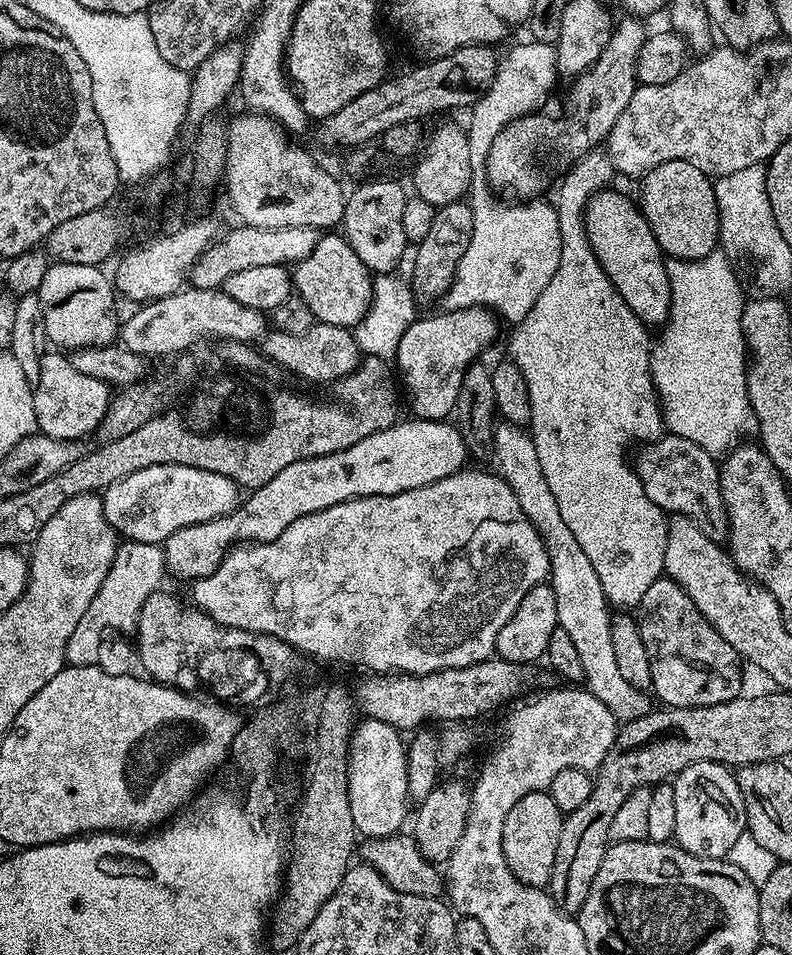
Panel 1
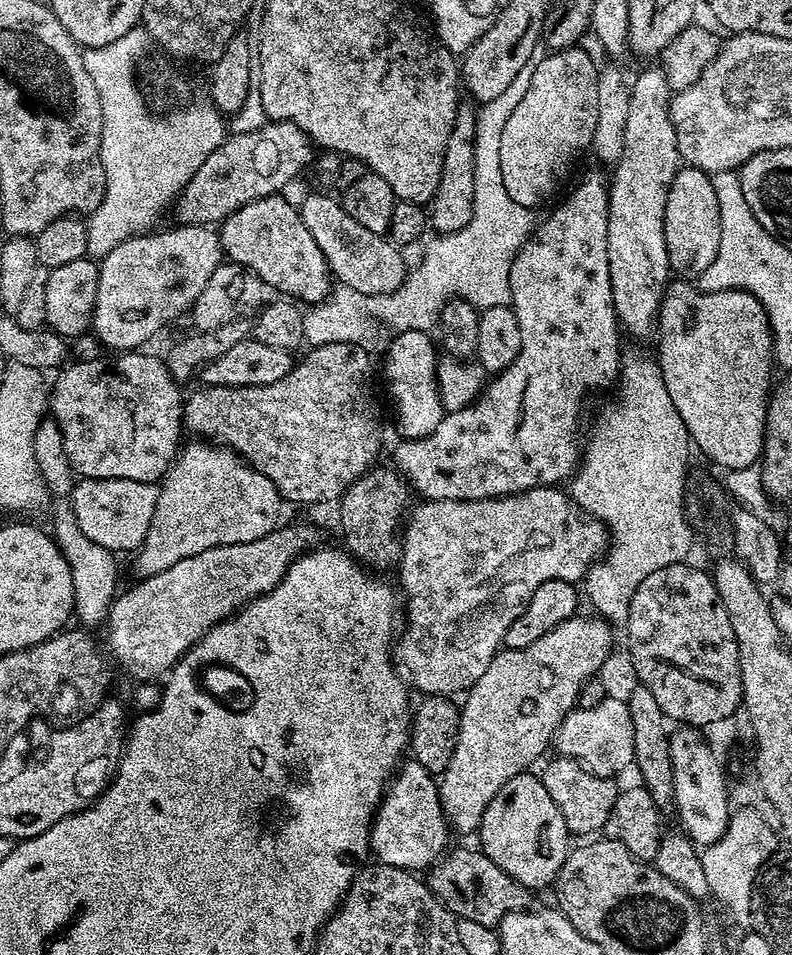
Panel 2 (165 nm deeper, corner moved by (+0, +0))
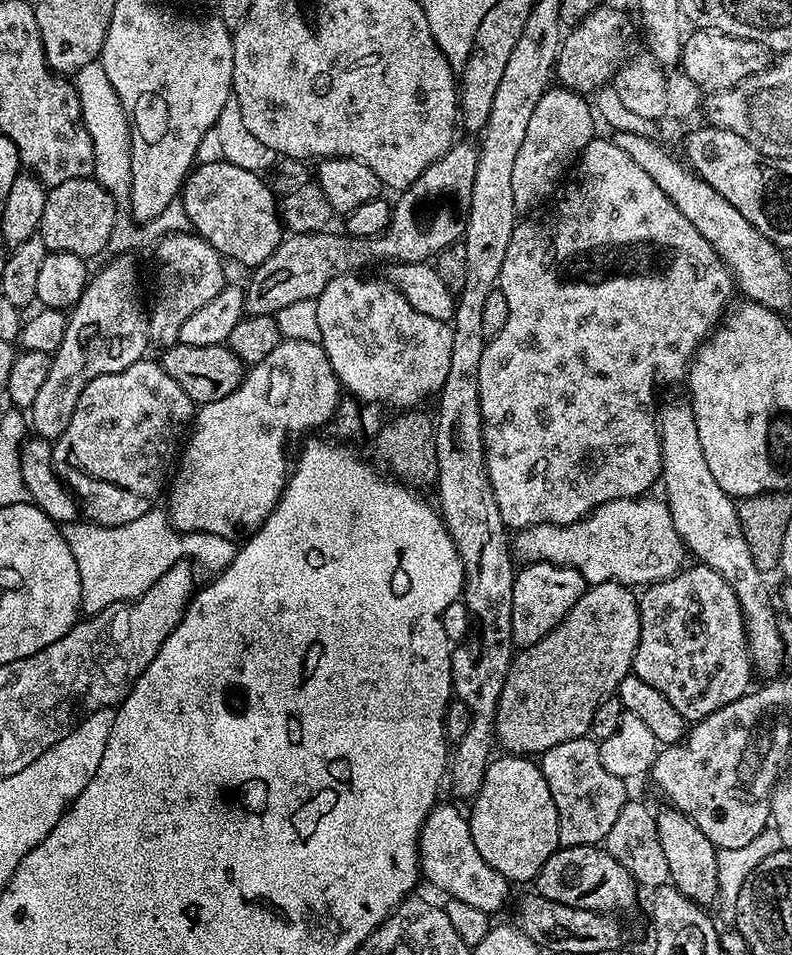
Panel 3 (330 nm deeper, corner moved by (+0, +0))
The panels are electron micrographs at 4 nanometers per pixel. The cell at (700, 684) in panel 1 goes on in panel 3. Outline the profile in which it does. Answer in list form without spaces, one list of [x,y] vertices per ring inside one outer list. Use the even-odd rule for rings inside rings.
[[[705,564],[693,565],[693,568],[685,566],[670,578],[647,585],[641,591],[644,593],[639,593],[640,637],[632,659],[632,672],[642,678],[642,682],[654,686],[658,694],[663,694],[688,722],[706,718],[714,714],[714,710],[742,698],[753,687],[754,677],[744,615],[730,582]]]

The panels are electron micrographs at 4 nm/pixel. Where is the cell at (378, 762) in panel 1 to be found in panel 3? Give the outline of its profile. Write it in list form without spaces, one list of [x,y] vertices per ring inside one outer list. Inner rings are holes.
[[[444,802],[437,803],[423,823],[418,846],[423,879],[446,892],[449,899],[469,903],[489,916],[505,904],[512,888],[511,883],[478,854],[465,813]]]

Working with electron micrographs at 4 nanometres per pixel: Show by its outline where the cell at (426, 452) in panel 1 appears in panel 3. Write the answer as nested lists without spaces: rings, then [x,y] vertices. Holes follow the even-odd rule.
[[[593,138],[580,153],[571,176],[563,185],[564,193],[562,188],[555,197],[556,205],[549,212],[541,211],[537,220],[524,218],[517,223],[506,250],[506,262],[502,262],[500,271],[498,291],[506,294],[506,306],[510,306],[510,314],[506,318],[506,326],[502,326],[500,333],[488,342],[492,346],[492,384],[500,384],[500,388],[508,388],[508,392],[484,392],[484,404],[480,409],[484,419],[484,446],[488,454],[490,482],[494,486],[494,498],[498,502],[498,511],[502,513],[502,522],[509,530],[529,528],[535,524],[573,524],[606,502],[640,498],[651,493],[648,491],[655,484],[657,487],[661,479],[662,446],[658,400],[652,397],[652,391],[656,388],[656,372],[660,372],[664,380],[683,381],[696,349],[721,323],[733,299],[734,277],[714,246],[710,246],[710,242],[706,242],[706,238],[694,230],[690,218],[686,218],[686,214],[682,214],[682,210],[678,210],[674,202],[662,194],[662,190],[658,190],[658,182],[654,182],[654,178],[650,178],[642,166],[637,166],[630,159],[630,154],[618,150],[615,139]],[[576,392],[600,396],[600,400],[604,400],[604,420],[576,420],[576,416],[572,416],[572,420],[536,420],[536,424],[532,424],[532,396],[536,396],[536,404],[552,404],[552,396],[564,396],[564,400],[568,400],[568,408],[572,408],[572,400],[580,400]]]

